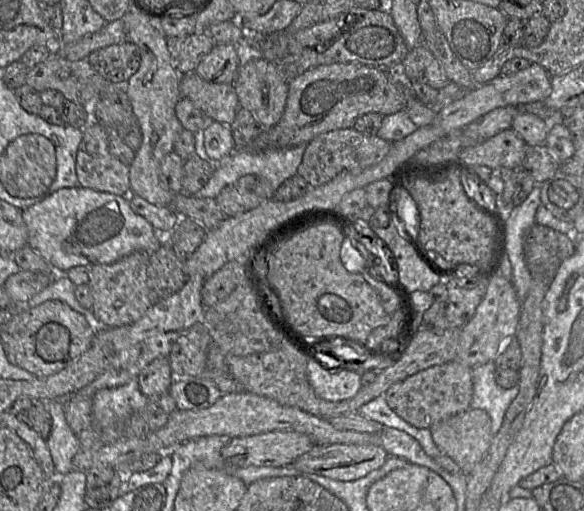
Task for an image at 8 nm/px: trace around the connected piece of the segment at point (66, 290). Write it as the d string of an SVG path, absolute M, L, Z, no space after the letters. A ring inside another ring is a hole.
M58 274L46 288L27 302L27 307L33 308L49 300L64 302L72 310L83 315L90 325L95 326L97 331L97 327L100 325L98 325L92 309L85 309L80 305L75 297L75 287L65 274Z

